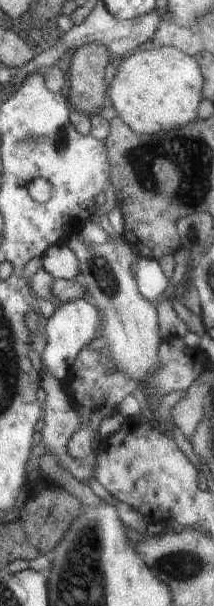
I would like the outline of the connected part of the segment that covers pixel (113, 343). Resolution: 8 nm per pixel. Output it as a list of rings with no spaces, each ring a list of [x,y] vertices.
[[[78,233],[72,234],[62,243],[66,244],[77,257],[80,279],[86,296],[99,312],[101,318],[101,346],[108,345],[111,351],[111,362],[120,369],[119,374],[139,378],[141,382],[149,380],[149,376],[159,368],[159,319],[156,305],[143,298],[139,292],[131,265],[135,260],[135,252],[122,234],[113,233],[113,240],[105,244],[87,246]]]

